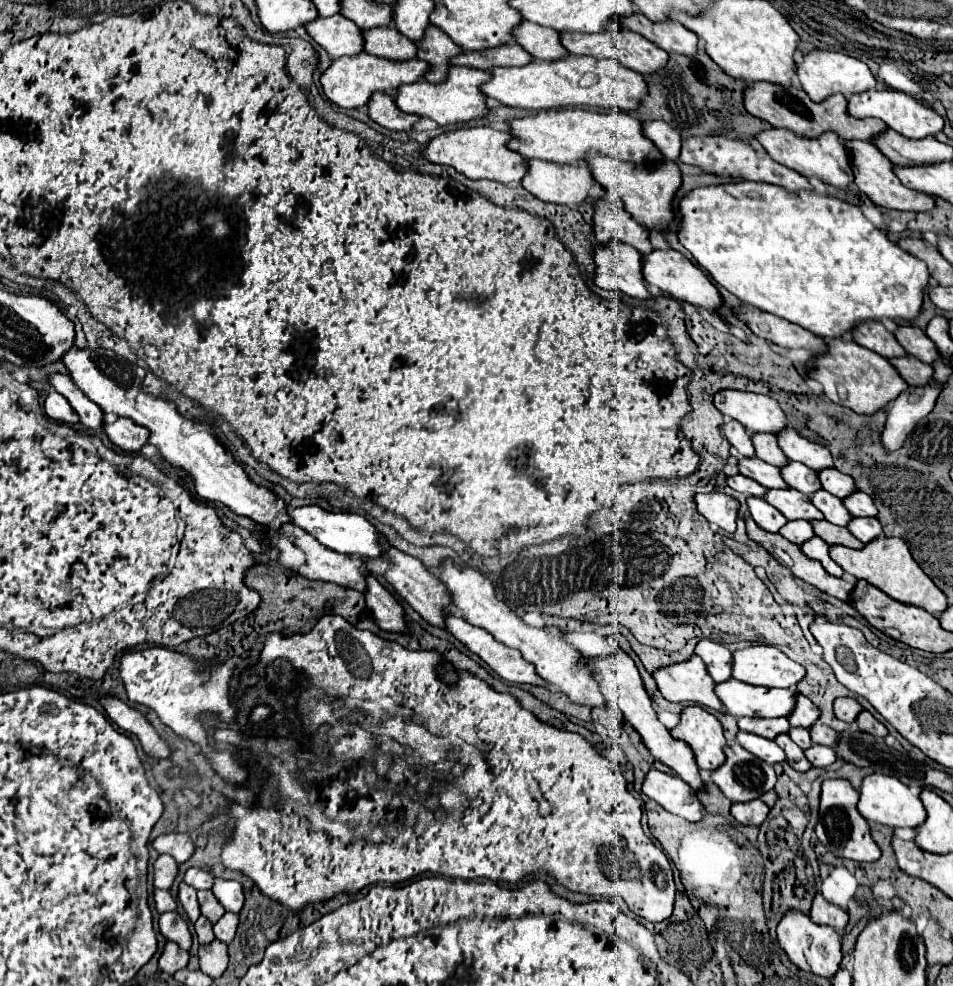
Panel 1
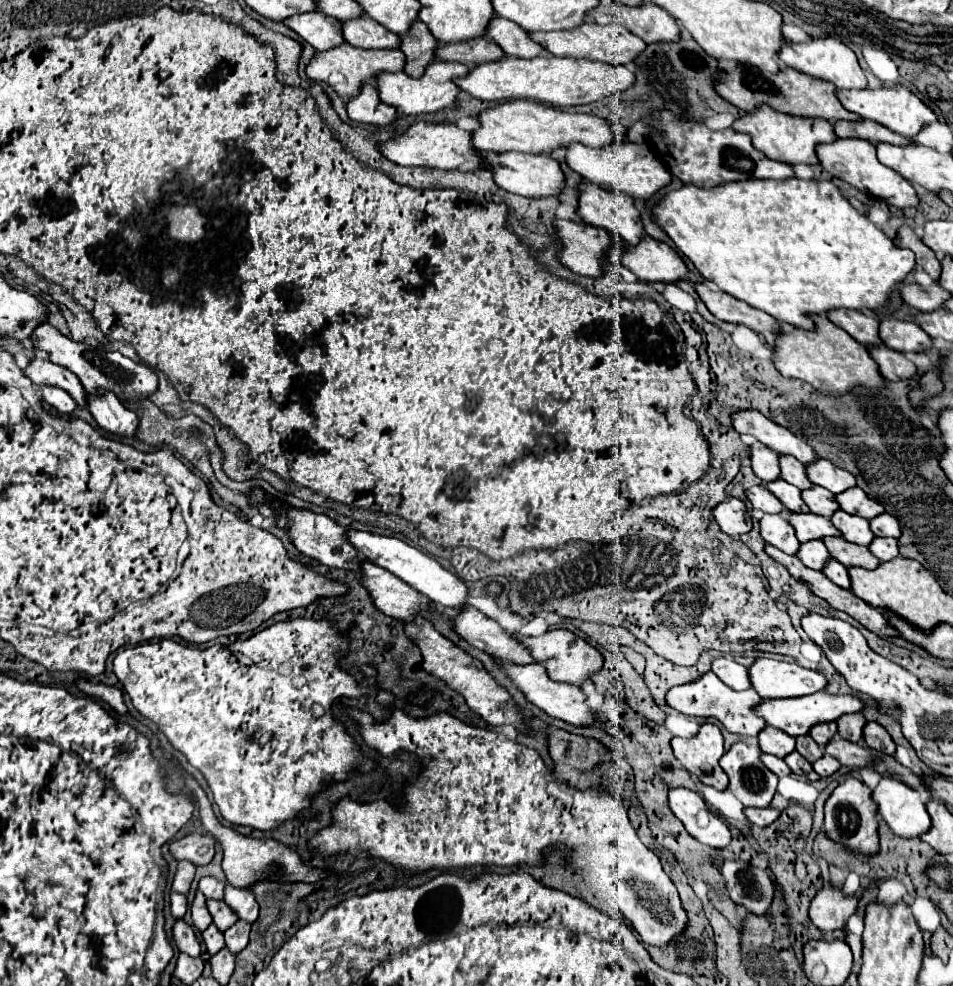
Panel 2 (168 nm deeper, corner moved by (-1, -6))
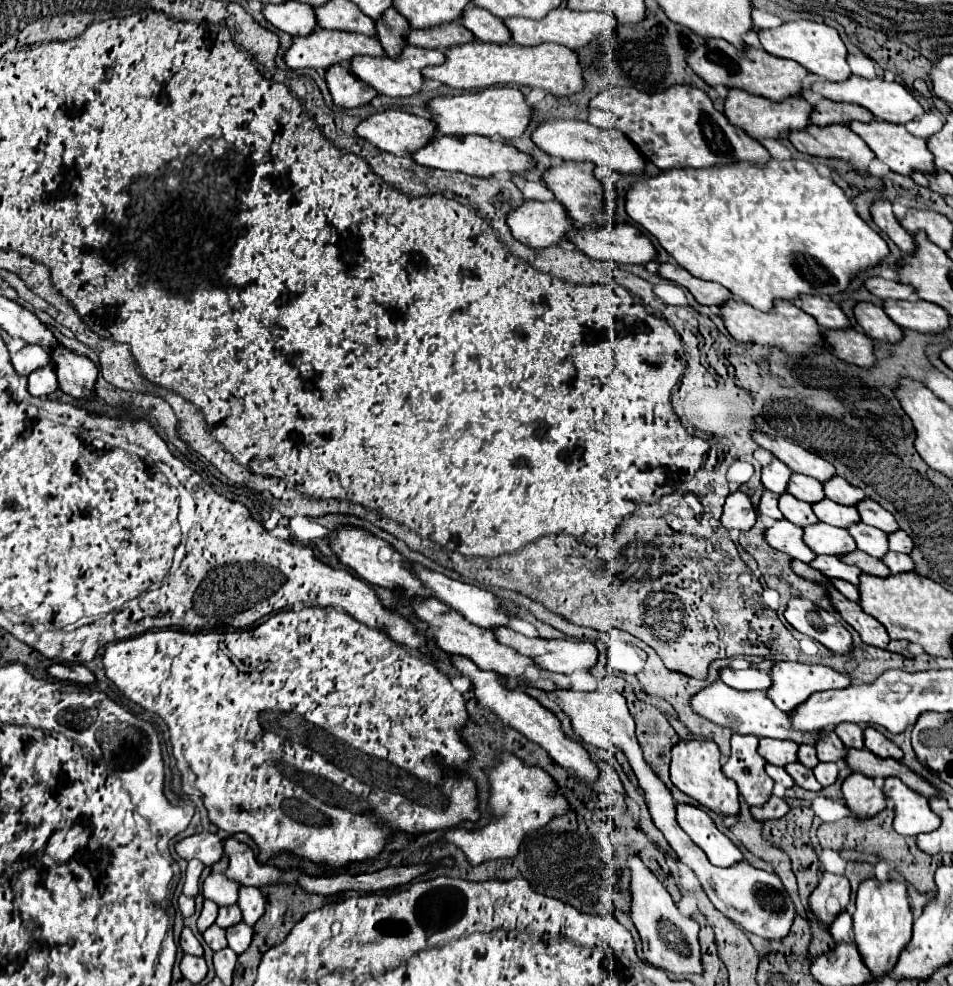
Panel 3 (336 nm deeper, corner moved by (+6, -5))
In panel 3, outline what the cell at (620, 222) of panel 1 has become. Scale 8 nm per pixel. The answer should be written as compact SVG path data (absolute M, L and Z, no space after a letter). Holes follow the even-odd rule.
M569 160L569 162L553 164L549 170L545 170L543 182L553 192L555 200L563 204L563 208L567 210L567 214L573 220L577 220L583 226L591 226L591 228L599 228L601 224L605 224L605 222L595 218L597 214L605 214L605 186L603 186L603 182L599 182L593 176L593 164L591 162L571 162ZM583 206L593 208L593 212L585 212Z

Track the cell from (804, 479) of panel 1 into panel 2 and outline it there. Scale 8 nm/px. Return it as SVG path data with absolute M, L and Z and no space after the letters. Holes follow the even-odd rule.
M812 485L810 489L802 491L802 501L808 505L808 509L816 515L824 515L830 517L830 511L838 509L838 503L834 499L834 495L830 495L830 491L826 491L824 487Z

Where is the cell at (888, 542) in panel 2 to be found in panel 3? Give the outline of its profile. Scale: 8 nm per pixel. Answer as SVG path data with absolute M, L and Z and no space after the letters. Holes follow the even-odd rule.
M887 554L887 558L883 558L883 562L891 568L893 574L901 574L901 572L915 572L915 564L911 562L911 556L907 554Z

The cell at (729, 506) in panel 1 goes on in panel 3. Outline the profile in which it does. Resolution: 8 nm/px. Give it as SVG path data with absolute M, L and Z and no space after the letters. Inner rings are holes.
M733 492L727 496L721 522L727 530L749 530L753 528L757 510L751 504L751 498L743 492Z

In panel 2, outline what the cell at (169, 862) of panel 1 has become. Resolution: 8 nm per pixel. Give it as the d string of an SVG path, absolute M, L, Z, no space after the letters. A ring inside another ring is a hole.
M180 861L178 869L176 869L176 875L174 875L174 881L172 881L172 891L186 895L188 889L190 889L190 883L194 879L194 871L196 871L194 863Z

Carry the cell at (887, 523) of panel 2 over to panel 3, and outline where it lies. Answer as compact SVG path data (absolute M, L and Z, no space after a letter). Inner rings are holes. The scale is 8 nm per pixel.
M903 530L889 534L889 542L891 542L891 550L893 552L903 552L903 554L911 554L913 550L913 540L909 534L905 534Z

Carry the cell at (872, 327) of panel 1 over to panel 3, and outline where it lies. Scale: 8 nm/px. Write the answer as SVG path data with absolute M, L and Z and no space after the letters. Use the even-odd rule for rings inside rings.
M803 294L797 300L797 306L803 312L807 312L809 316L813 316L823 330L837 330L837 328L847 328L849 326L849 320L843 314L843 310L835 302L825 300L821 296Z

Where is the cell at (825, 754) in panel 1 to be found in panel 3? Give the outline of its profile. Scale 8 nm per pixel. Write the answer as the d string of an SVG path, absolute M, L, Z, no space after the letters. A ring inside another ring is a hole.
M819 762L819 764L813 768L813 772L815 772L815 778L817 778L823 786L831 786L831 784L835 784L835 780L837 780L839 768L837 768L837 764Z

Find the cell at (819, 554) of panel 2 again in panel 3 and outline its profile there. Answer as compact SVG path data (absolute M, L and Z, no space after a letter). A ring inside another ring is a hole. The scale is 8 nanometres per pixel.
M817 556L811 564L811 568L819 570L821 574L825 574L827 578L841 578L851 582L853 586L859 586L859 576L861 570L857 566L849 566L845 562L841 562L839 558L831 558L831 556Z

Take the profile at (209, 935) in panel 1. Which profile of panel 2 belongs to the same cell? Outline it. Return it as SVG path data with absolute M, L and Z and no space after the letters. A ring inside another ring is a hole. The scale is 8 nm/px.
M210 925L204 933L202 933L202 939L206 943L206 949L210 955L216 955L220 949L224 949L224 935L216 929L216 925Z

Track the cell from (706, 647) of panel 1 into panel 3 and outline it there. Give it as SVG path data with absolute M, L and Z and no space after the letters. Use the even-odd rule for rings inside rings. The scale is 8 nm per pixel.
M755 666L743 668L743 670L733 670L733 668L725 668L721 670L721 680L735 688L735 690L767 690L771 686L771 676L761 672Z

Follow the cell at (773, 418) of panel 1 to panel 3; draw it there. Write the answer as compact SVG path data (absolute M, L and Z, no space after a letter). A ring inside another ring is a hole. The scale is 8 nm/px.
M753 434L753 440L761 448L773 452L773 456L779 458L783 464L787 464L793 472L811 476L819 482L827 482L829 478L833 478L837 474L835 466L831 462L819 458L813 452L807 452L799 444L793 444L785 438L771 438L769 434Z

